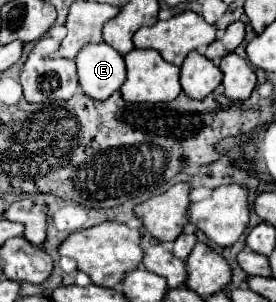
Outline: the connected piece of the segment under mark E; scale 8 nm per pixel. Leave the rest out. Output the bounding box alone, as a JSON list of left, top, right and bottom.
[76,42,126,100]

